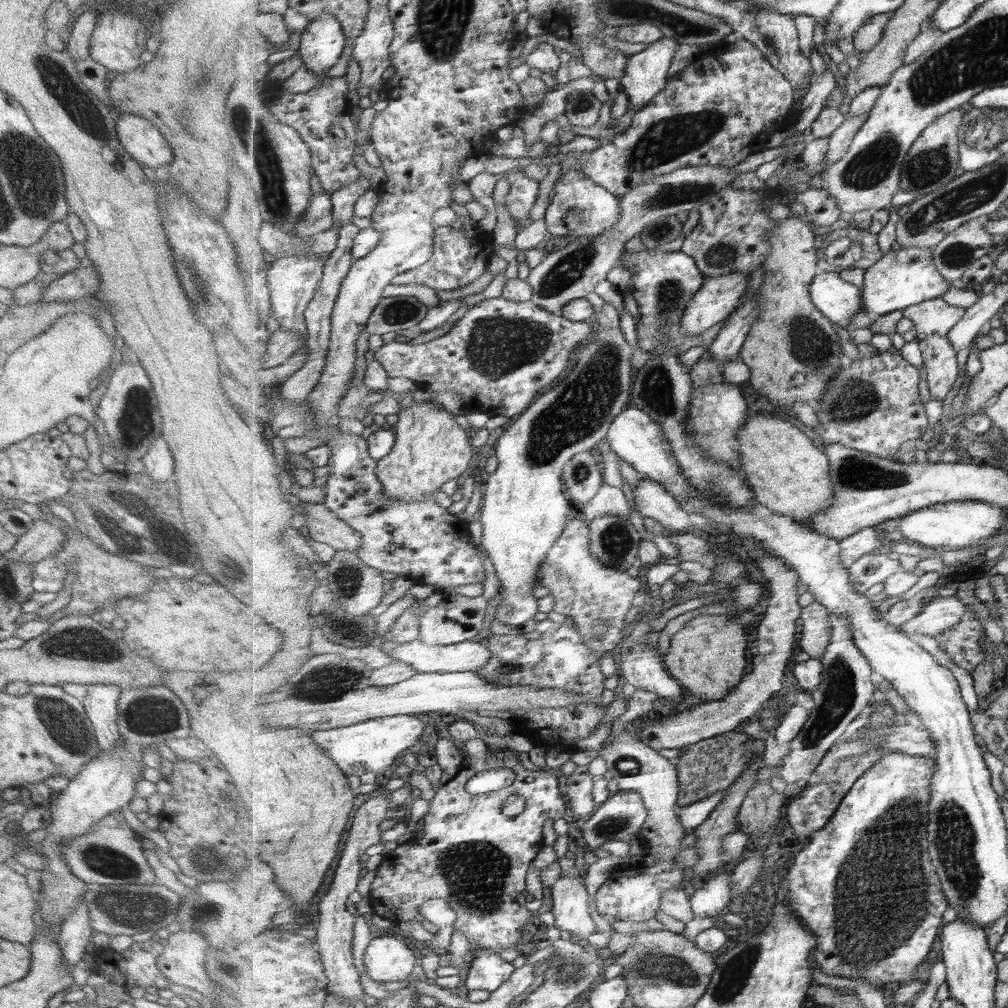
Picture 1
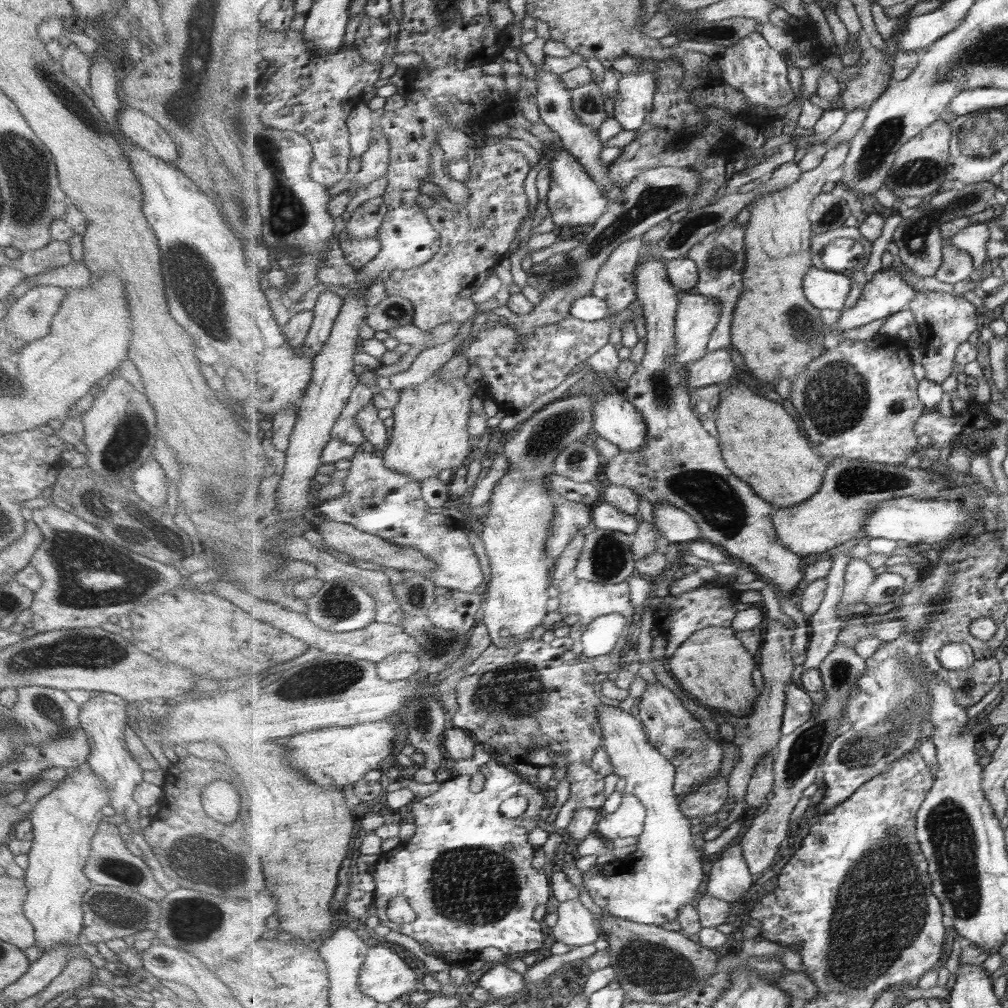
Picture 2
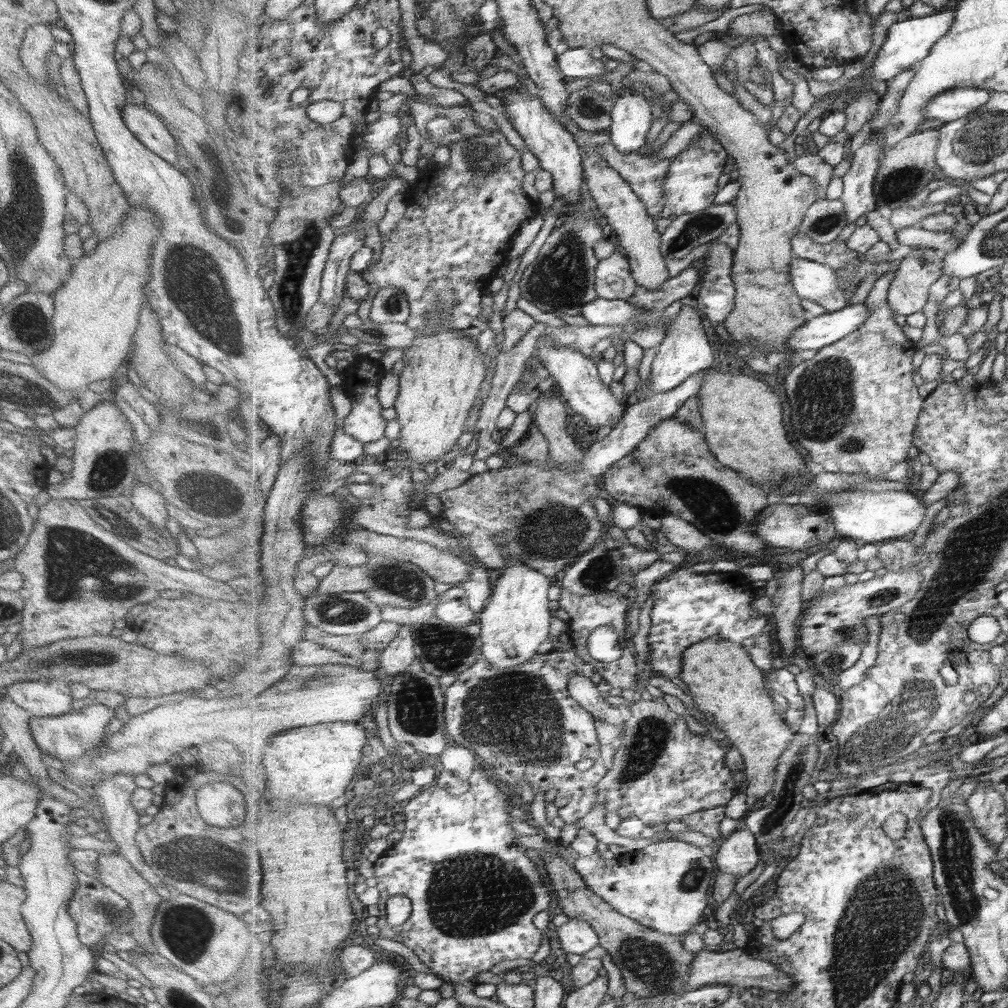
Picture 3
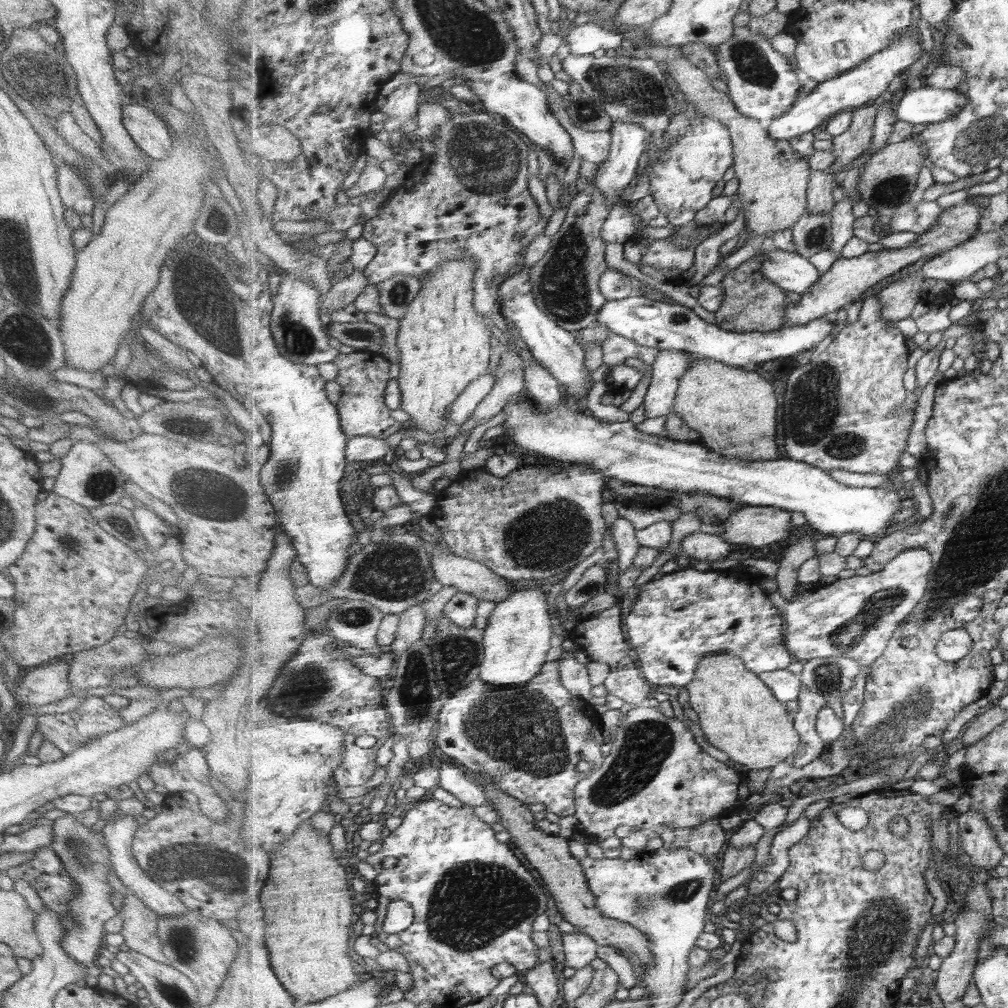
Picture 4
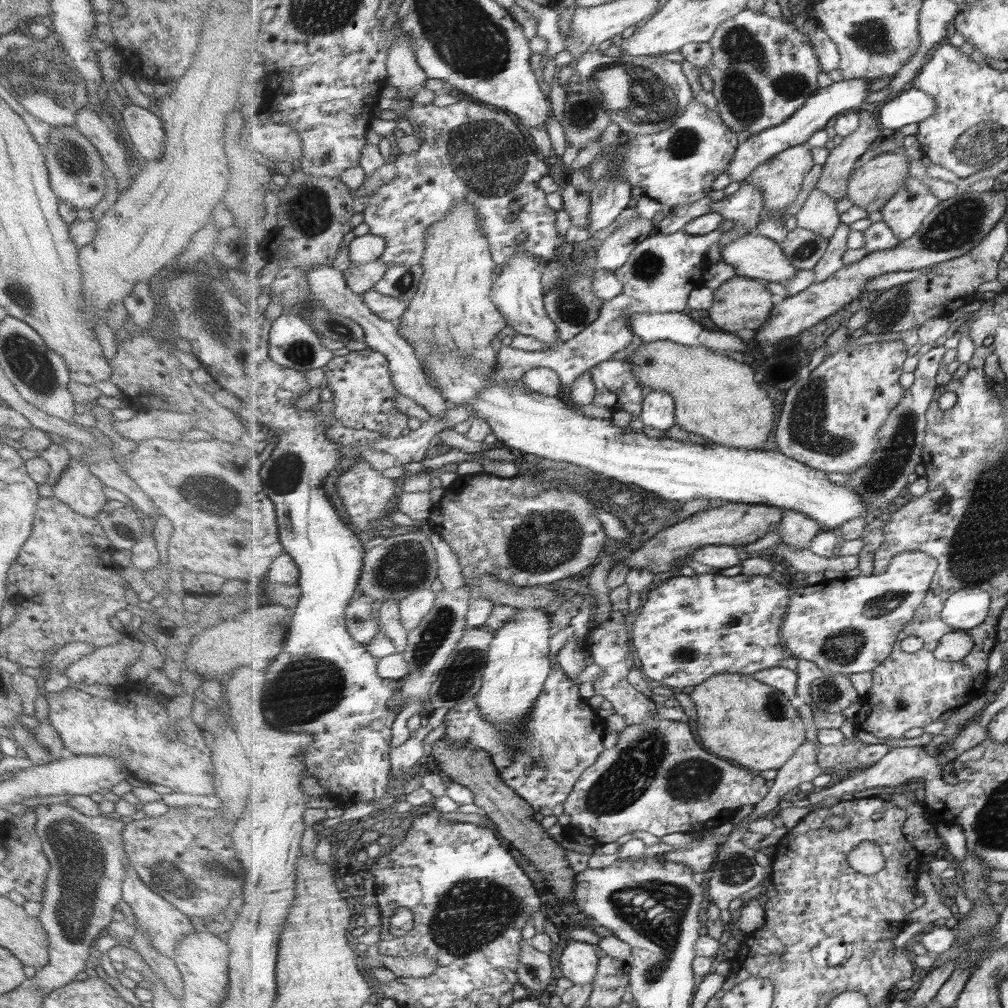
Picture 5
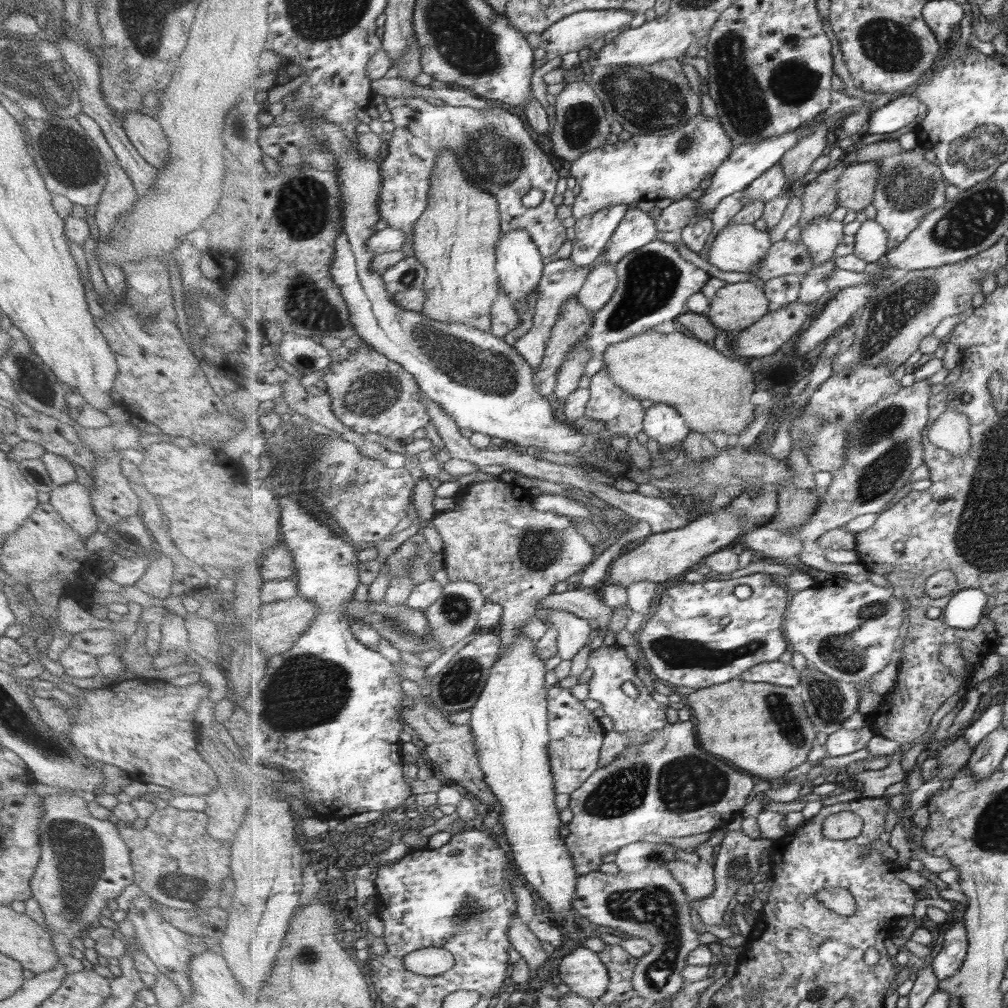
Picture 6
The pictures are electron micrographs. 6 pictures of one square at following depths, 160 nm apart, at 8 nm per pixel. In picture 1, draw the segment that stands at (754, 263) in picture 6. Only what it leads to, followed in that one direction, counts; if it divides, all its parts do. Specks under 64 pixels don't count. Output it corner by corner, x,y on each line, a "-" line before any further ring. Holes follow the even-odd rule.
819,272
810,293
813,304
836,325
849,326
851,318
863,311
862,288
846,282
837,272

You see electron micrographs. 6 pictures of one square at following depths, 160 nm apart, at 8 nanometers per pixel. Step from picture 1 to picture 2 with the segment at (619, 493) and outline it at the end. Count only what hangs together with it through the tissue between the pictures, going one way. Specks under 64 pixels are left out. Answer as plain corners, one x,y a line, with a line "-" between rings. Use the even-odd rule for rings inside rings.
603,494
592,504
593,520
591,522
591,528
620,530
634,535
640,525
637,522
637,518
631,516
631,514
625,514
623,510
617,510
615,506
611,506
609,503

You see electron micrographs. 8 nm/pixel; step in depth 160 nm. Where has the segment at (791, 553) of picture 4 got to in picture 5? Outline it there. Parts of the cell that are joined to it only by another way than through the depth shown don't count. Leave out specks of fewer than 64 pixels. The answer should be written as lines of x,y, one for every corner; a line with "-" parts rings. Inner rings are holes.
785,510
783,521
776,526
782,542
795,550
810,548
813,538
822,530
822,526
815,519
795,510

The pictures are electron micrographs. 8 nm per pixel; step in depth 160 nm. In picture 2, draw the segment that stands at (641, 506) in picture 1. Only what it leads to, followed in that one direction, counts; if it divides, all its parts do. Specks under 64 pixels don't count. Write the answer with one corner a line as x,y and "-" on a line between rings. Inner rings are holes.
670,502
654,505
654,519
662,536
681,546
684,543
704,540
699,523
681,508
675,508

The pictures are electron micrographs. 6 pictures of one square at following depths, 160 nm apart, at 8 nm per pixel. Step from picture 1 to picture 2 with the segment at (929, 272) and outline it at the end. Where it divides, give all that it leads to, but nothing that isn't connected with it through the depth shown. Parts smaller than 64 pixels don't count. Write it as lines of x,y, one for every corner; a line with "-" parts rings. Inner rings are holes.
895,266
891,270
881,270
881,272
875,274
875,278
869,280
867,285
863,286
862,293
855,305
841,312
837,328
843,332
851,330
851,328
859,328
863,324
869,324
869,322
875,322
875,320
881,320
881,318
888,318
905,310
910,310
915,297
919,294
919,290
915,290
901,276
901,272

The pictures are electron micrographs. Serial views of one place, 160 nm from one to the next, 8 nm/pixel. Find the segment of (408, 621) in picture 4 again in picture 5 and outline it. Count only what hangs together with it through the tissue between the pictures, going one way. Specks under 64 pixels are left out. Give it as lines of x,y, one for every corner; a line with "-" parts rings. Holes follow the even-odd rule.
426,588
414,592
399,602
402,625
409,633
415,630
431,612
438,593
438,591

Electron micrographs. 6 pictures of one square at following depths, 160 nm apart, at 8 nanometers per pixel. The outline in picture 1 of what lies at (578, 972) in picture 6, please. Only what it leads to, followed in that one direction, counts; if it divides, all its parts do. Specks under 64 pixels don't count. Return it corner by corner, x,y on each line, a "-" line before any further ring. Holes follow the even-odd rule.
573,866
561,872
559,880
548,888
552,894
551,912
555,916
555,927
571,934
571,942
586,942
591,934
595,934
597,928
589,912
589,892
581,880
581,868

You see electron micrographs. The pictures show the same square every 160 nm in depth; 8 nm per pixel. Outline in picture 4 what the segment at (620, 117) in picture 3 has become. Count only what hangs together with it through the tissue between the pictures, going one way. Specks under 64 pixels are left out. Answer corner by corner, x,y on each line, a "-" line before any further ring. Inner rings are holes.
614,121
610,128
612,134
612,145
607,162
599,164
595,182
606,196
606,201
613,205
631,184
635,184
635,174
639,170
641,154
645,152
651,140
651,131
644,129
642,124
636,122

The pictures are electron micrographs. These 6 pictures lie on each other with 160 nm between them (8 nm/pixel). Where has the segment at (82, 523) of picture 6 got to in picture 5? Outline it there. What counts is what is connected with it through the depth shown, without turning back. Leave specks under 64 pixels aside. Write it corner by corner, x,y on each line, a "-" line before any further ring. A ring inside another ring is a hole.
69,461
52,486
53,498
83,518
94,518
104,507
104,484
86,469
83,461

